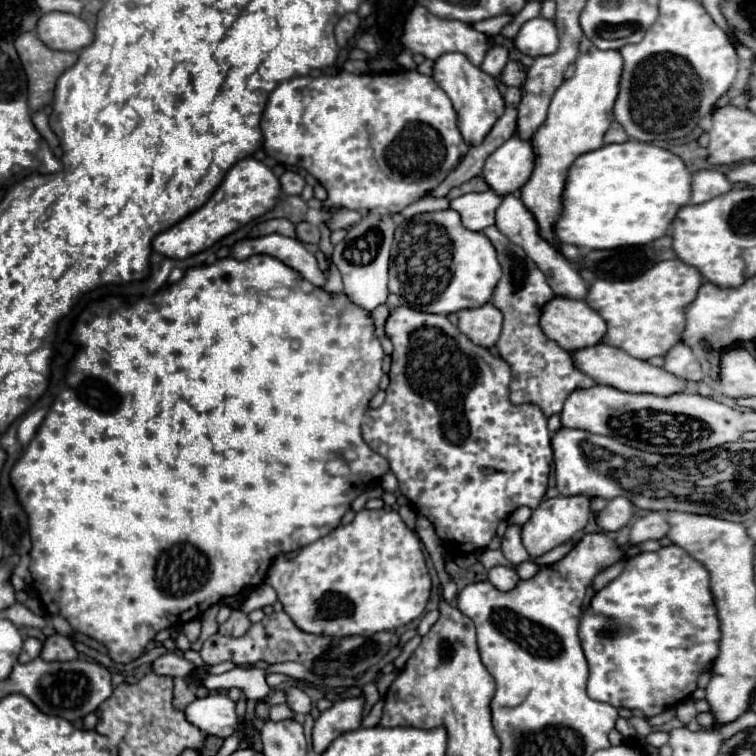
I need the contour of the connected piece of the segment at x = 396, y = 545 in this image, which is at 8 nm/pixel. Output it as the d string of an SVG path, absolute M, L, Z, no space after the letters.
M362 509L356 513L352 523L342 525L330 535L306 545L294 559L274 561L268 569L266 583L272 585L278 593L278 601L284 605L284 611L302 631L334 637L368 637L408 625L422 615L432 589L418 535L406 527L396 511L388 509Z

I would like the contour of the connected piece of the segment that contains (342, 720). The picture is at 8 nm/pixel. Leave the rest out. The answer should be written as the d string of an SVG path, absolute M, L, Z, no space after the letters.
M364 697L342 699L342 701L336 701L330 709L326 709L316 719L312 729L314 753L316 755L324 753L336 737L358 729L362 723L362 711L364 711Z

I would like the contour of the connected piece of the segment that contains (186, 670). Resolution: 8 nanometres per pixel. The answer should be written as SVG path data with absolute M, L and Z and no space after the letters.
M168 653L168 655L162 655L158 657L154 663L152 663L154 671L158 675L168 675L168 677L188 677L192 673L198 671L198 667L190 661L186 661L184 657L178 657L176 653Z

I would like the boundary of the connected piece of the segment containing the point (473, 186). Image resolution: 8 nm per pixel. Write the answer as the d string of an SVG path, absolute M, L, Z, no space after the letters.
M476 175L476 177L472 177L470 181L462 183L460 187L452 189L452 191L448 193L448 199L460 197L460 195L464 195L464 193L472 193L472 191L488 191L488 189L490 189L490 187L488 187L488 185L486 185L486 181L482 179L482 175Z

